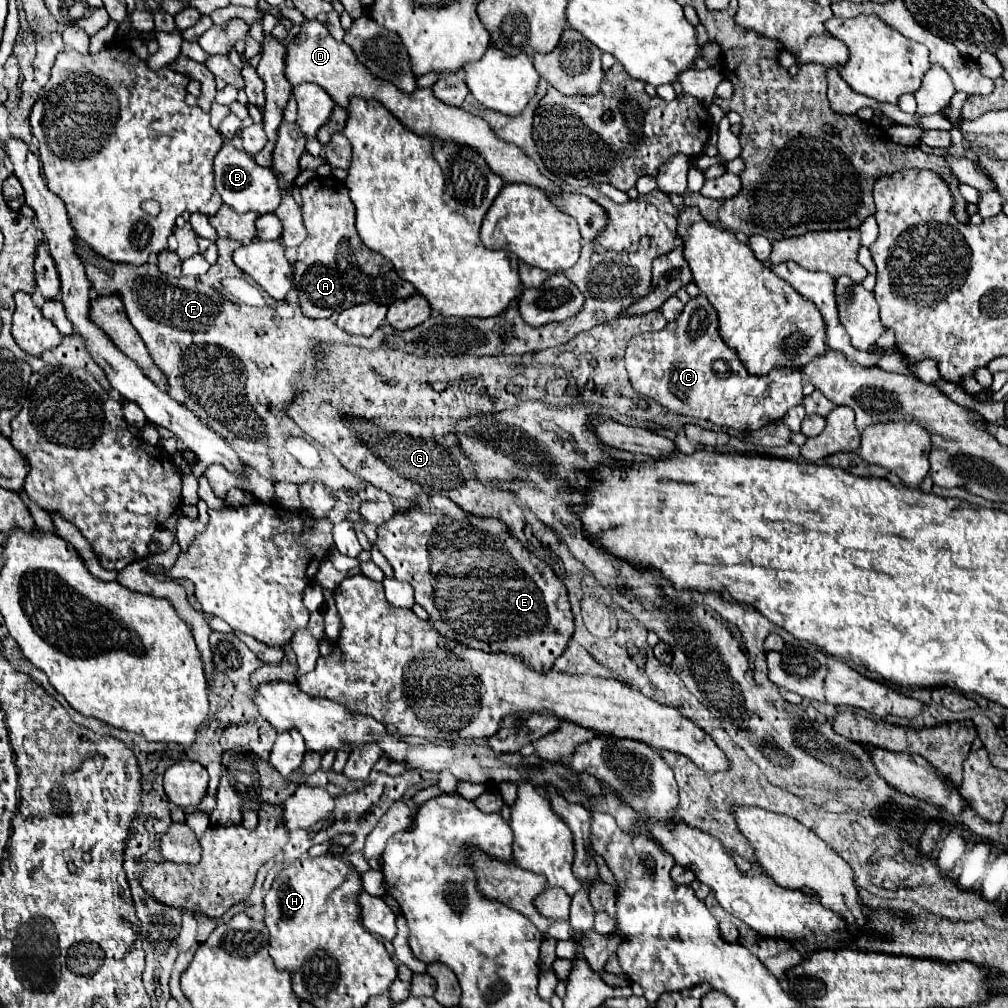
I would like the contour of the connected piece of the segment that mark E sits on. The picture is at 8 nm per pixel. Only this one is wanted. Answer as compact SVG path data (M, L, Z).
M419 495L417 503L407 509L407 511L397 511L389 521L381 523L377 527L377 541L375 541L377 549L387 557L387 561L393 565L395 569L395 577L399 581L407 581L413 585L415 589L415 601L419 605L423 605L429 613L429 621L433 623L433 627L443 635L443 637L451 637L453 641L465 641L463 645L467 647L481 647L485 651L507 651L507 653L517 653L521 655L535 671L549 671L555 663L555 659L565 651L571 635L573 635L573 613L571 613L571 605L569 605L569 597L567 597L567 587L563 583L559 583L559 577L555 575L555 571L549 567L547 561L539 559L535 553L531 553L529 549L525 549L521 545L521 541L517 537L511 537L511 529L507 529L507 525L503 525L503 521L499 521L497 517L475 517L471 513L463 513L463 509L453 503L451 499L443 497L443 495Z

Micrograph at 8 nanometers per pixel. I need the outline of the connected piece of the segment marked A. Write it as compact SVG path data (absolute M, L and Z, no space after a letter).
M315 177L299 187L299 191L303 197L307 239L297 251L295 285L303 315L311 319L325 319L363 301L391 305L397 299L407 299L417 293L411 283L399 279L393 265L383 255L363 245L355 229L355 205L349 199L343 181L335 177Z

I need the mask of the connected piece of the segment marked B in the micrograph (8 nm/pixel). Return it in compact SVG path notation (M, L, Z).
M225 143L215 157L215 189L221 195L223 203L233 207L237 213L275 213L281 201L281 189L277 185L273 169L257 165L251 155L247 155L245 151L237 151L233 143Z

